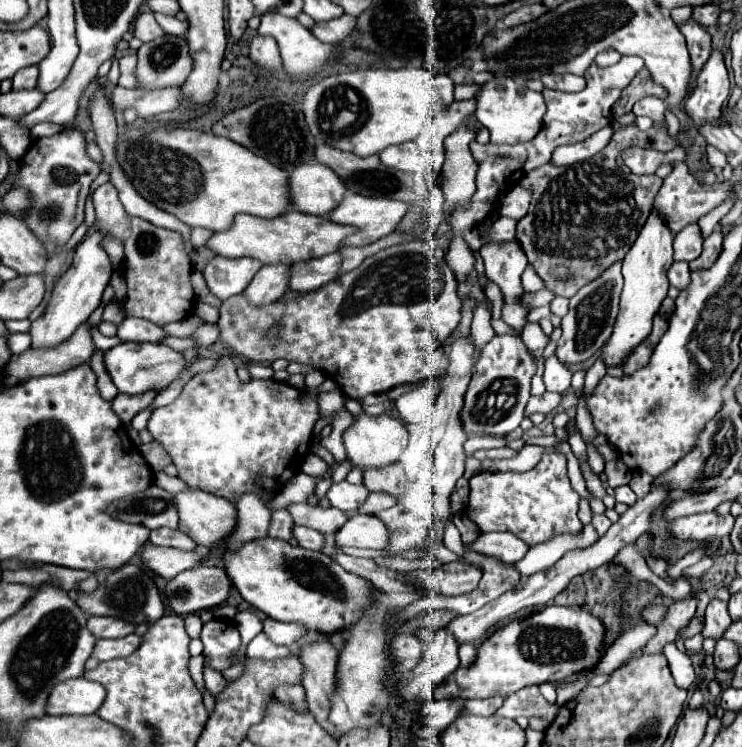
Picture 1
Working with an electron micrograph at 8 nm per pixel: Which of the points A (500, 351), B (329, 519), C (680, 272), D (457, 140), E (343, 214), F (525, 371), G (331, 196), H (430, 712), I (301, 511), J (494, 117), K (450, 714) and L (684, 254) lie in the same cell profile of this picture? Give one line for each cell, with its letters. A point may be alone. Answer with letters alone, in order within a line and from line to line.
A F
B I
C
D
E
G
H K
J
L

